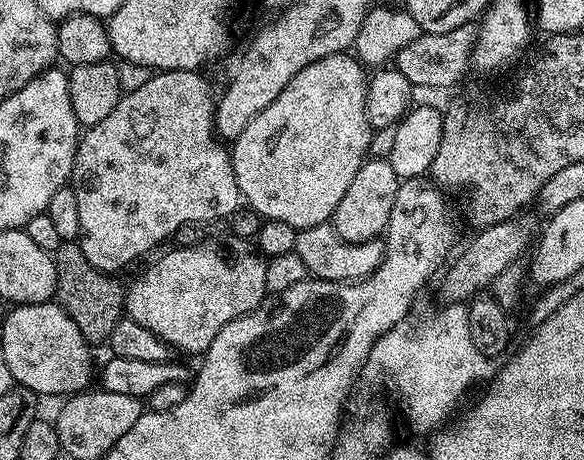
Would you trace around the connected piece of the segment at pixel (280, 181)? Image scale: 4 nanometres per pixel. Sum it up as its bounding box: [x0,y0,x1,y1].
[229,52,372,230]

